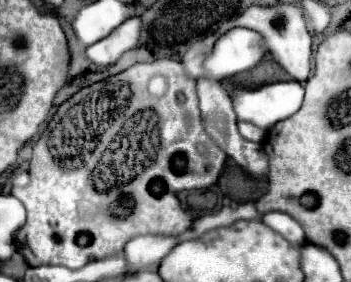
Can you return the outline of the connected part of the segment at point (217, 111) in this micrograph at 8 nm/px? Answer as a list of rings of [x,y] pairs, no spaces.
[[[197,80],[197,94],[199,94],[199,108],[201,108],[201,120],[205,126],[205,132],[213,138],[215,144],[219,144],[219,148],[223,148],[223,152],[227,156],[231,156],[249,176],[253,178],[265,178],[267,174],[267,154],[265,150],[257,148],[255,142],[245,140],[239,130],[237,130],[237,118],[231,106],[231,96],[225,92],[225,88],[219,82],[213,80]]]

